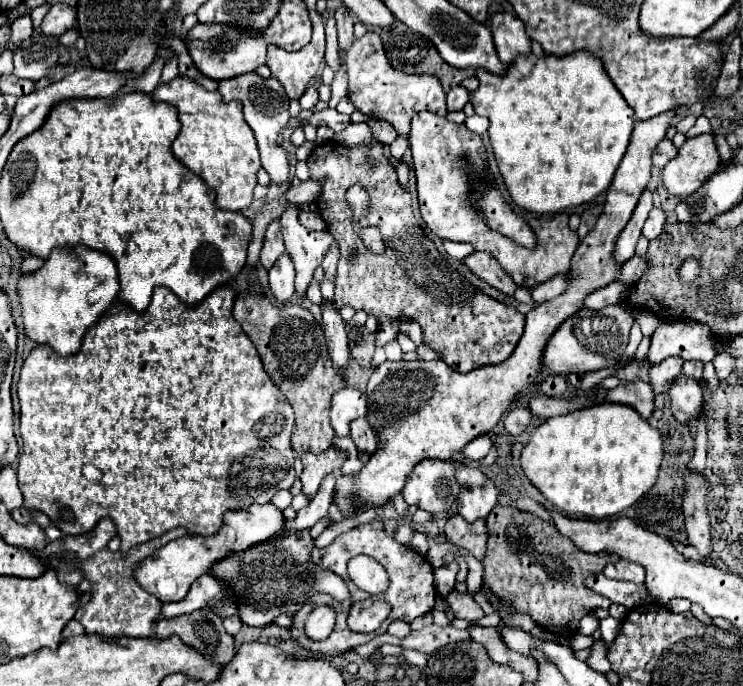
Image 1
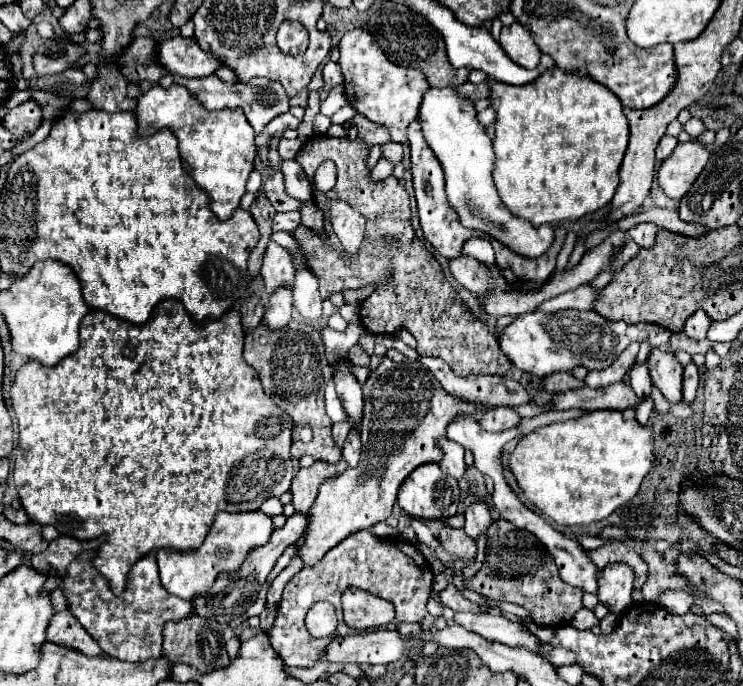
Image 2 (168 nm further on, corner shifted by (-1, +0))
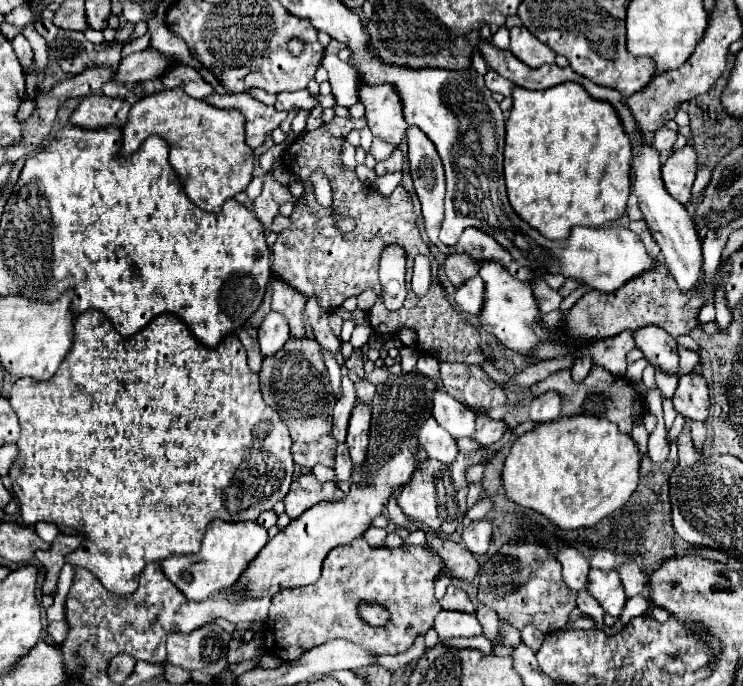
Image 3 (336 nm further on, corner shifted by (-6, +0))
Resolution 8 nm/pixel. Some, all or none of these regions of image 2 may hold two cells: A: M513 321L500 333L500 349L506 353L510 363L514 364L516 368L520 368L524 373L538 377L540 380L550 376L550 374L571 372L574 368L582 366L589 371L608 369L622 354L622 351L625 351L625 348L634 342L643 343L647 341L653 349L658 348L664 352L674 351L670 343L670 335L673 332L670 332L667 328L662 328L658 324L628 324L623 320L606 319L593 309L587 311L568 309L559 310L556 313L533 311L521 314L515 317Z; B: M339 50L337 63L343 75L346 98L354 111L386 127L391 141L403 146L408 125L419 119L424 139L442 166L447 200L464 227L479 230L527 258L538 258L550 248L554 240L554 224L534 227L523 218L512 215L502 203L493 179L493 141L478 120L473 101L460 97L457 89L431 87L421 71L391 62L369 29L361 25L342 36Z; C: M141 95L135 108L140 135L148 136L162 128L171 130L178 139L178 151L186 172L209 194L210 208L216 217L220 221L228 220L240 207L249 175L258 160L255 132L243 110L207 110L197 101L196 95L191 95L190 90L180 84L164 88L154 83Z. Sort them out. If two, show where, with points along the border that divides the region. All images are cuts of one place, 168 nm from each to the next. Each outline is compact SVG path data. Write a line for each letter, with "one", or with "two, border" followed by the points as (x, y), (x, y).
A: one
B: two, border (430, 86), (422, 96), (421, 103), (418, 106), (417, 118)
C: one

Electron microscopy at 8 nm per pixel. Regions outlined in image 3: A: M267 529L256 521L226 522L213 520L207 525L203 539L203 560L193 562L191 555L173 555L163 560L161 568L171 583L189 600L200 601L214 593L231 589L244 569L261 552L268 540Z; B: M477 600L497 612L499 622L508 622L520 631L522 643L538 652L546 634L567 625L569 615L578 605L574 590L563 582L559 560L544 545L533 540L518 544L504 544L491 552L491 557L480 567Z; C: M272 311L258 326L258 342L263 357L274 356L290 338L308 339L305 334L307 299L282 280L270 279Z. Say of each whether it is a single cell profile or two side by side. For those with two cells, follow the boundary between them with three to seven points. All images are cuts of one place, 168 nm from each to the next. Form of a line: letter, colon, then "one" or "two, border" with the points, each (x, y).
A: one
B: two, border (519, 630), (527, 624), (532, 624), (544, 635)
C: two, border (272, 311), (278, 311), (284, 317), (290, 337)

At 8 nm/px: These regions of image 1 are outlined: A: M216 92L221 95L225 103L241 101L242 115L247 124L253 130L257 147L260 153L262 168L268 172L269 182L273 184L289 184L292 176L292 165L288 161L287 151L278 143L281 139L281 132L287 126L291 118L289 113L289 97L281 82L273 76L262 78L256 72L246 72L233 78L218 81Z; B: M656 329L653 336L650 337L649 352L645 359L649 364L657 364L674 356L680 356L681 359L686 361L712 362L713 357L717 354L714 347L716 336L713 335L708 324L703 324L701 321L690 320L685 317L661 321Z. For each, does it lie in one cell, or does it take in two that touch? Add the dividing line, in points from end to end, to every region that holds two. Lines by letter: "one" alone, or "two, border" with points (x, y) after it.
A: one
B: one

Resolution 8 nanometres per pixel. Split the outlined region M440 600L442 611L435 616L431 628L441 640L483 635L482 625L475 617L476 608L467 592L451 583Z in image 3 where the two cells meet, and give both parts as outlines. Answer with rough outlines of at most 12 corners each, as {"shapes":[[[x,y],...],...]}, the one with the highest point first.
{"shapes":[[[452,582],[440,600],[442,610],[475,613],[467,592]],[[442,610],[431,628],[441,640],[483,635],[475,613]]]}

